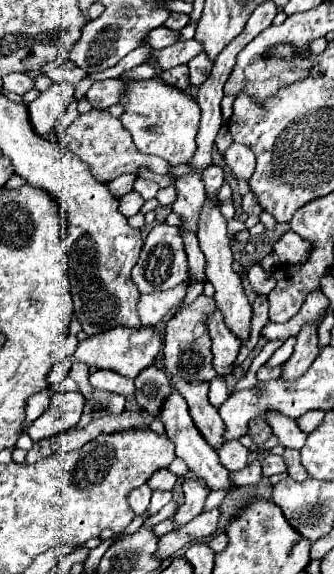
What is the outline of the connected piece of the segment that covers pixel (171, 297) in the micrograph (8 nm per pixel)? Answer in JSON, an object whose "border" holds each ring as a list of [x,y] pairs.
{"border":[[[180,284],[174,290],[142,294],[136,304],[142,324],[156,326],[158,322],[162,322],[170,314],[170,310],[174,310],[182,302],[184,296],[186,296],[186,284]]]}

